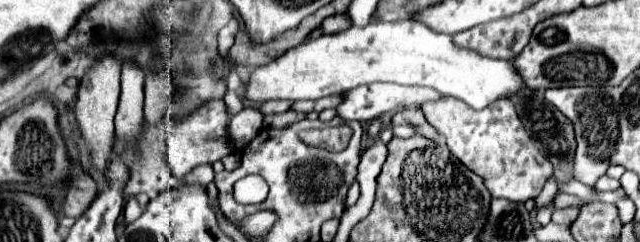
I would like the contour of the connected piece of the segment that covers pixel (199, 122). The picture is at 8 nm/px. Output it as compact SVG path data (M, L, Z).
M209 101L207 105L203 105L193 115L179 121L177 125L167 125L165 153L167 153L169 169L177 179L183 179L197 165L203 165L203 163L211 165L219 159L223 159L225 155L235 153L235 145L227 133L229 119L231 119L231 115L227 113L225 101Z

